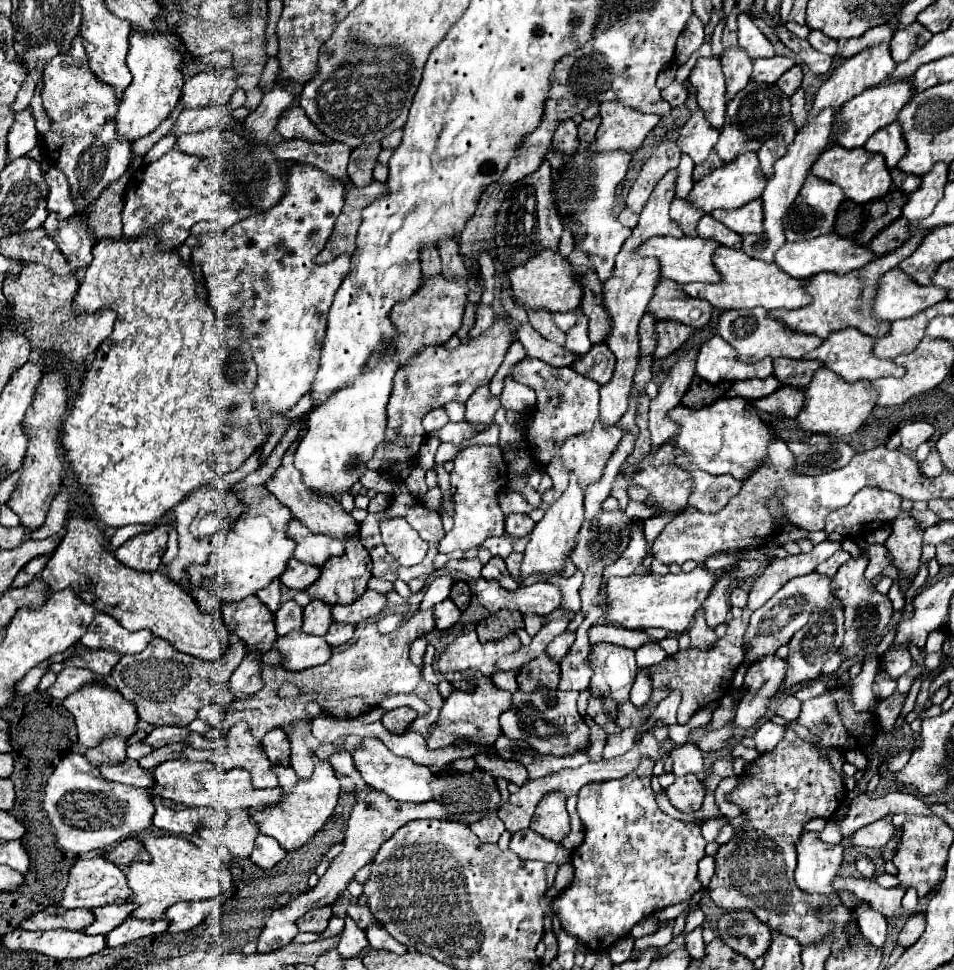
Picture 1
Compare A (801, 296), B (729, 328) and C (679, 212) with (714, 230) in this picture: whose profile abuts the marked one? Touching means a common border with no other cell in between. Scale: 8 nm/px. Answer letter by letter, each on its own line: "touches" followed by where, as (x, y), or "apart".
A: touches (730, 247)
B: apart
C: touches (697, 225)

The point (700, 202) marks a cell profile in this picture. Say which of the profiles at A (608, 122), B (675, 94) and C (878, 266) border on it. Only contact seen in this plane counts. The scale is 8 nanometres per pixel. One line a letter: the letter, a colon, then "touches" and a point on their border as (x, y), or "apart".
A: apart
B: apart
C: apart

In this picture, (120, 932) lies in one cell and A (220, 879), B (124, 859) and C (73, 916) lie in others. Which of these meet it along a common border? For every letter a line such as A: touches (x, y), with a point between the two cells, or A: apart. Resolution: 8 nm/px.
A: touches (146, 919)
B: apart
C: apart

